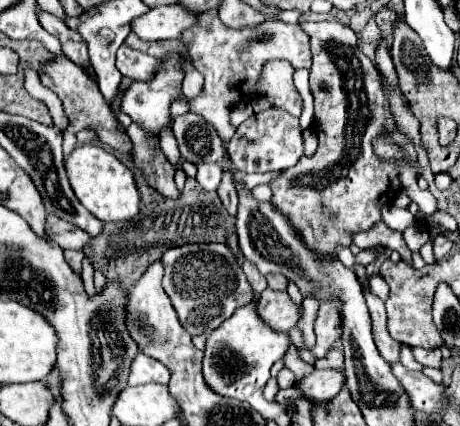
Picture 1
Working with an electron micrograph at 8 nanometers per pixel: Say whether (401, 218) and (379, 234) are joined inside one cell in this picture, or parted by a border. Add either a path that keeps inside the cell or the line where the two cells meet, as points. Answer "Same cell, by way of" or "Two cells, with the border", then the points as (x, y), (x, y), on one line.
Two cells, with the border (381, 222), (384, 222), (390, 229), (403, 233)

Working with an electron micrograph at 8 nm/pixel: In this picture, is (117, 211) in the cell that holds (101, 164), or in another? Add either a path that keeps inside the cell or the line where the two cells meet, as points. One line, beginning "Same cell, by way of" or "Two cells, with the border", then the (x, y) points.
Same cell, by way of (114, 199)

